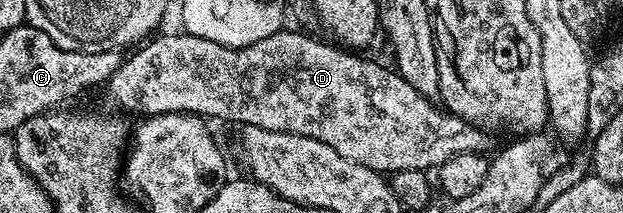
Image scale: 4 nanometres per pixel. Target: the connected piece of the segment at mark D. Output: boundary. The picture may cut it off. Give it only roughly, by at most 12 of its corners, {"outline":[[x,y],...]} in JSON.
{"outline":[[289,29],[155,34],[108,90],[381,173],[489,152],[397,70]]}

